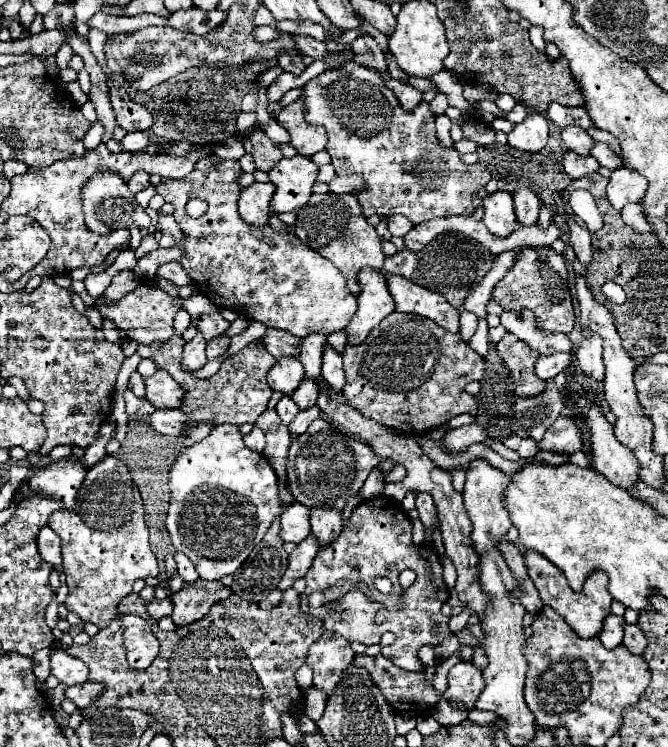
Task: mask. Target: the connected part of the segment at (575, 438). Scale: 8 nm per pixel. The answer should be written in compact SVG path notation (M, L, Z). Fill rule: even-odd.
M560 415L560 419L556 419L552 423L550 431L544 435L544 439L538 443L538 447L546 449L546 451L554 451L554 453L572 455L582 449L580 429L576 427L576 423L570 417Z

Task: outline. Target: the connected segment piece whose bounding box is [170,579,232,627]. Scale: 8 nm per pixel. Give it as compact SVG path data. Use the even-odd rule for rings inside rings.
M198 579L192 585L184 585L178 593L172 593L170 599L174 603L172 621L176 627L194 623L202 619L212 605L224 601L232 595L230 587L224 587L220 581L204 581Z

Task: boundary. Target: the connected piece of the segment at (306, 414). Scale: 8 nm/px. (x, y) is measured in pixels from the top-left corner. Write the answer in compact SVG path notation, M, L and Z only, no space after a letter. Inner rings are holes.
M316 405L310 407L310 409L306 409L306 411L300 411L300 413L296 415L296 419L288 425L292 439L296 439L296 437L300 437L302 433L306 433L306 429L310 427L310 423L312 423L314 419L318 419L318 417L320 417L320 409L318 409Z

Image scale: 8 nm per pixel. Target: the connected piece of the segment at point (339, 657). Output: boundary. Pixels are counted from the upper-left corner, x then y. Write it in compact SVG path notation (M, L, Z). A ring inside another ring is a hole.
M324 631L306 655L306 663L314 671L312 685L326 697L334 695L338 679L342 679L344 671L352 665L352 659L354 651L350 643L342 635L336 635L336 631Z

